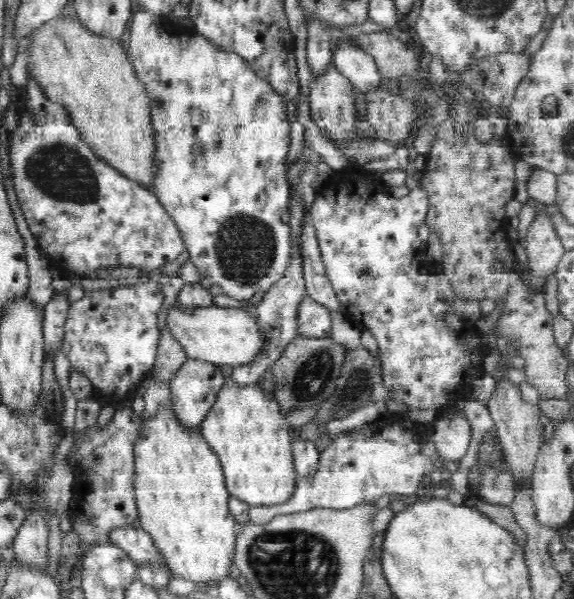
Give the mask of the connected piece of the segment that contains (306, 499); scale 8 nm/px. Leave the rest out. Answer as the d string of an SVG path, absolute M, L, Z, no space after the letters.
M385 416L377 422L363 424L337 434L331 444L320 452L317 472L314 472L313 476L298 477L293 496L284 503L251 507L250 523L265 525L277 516L306 512L315 508L355 508L365 504L365 501L379 500L386 494L415 495L419 490L421 478L431 474L433 470L459 470L459 462L441 462L437 445L429 434L417 434L417 431L413 431L413 434L397 432L395 426L401 426L401 420L391 420L389 416Z

